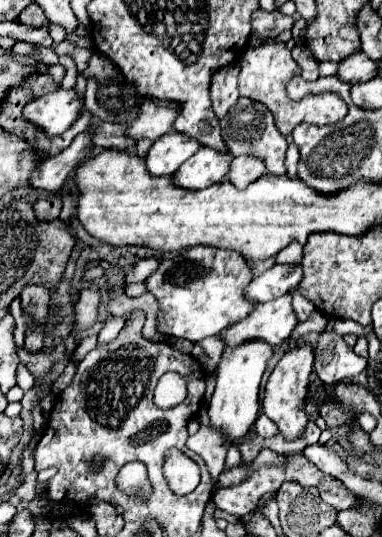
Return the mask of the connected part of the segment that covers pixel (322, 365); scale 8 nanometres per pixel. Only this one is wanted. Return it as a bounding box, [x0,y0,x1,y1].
[314,330,366,384]

